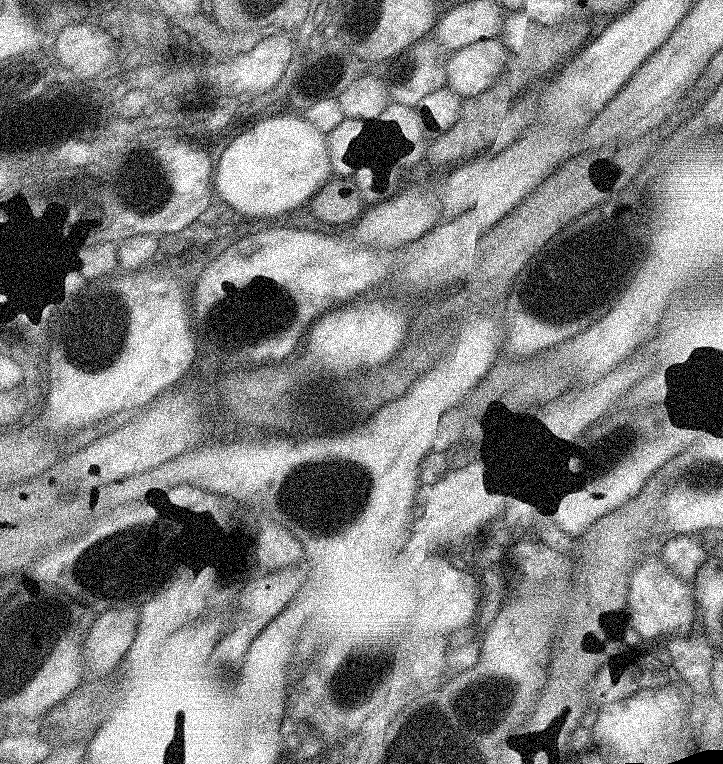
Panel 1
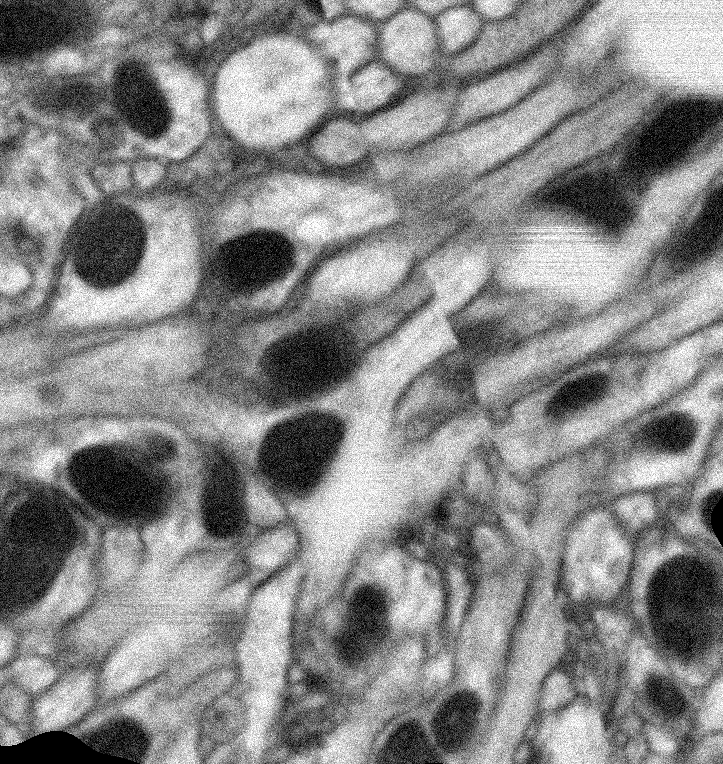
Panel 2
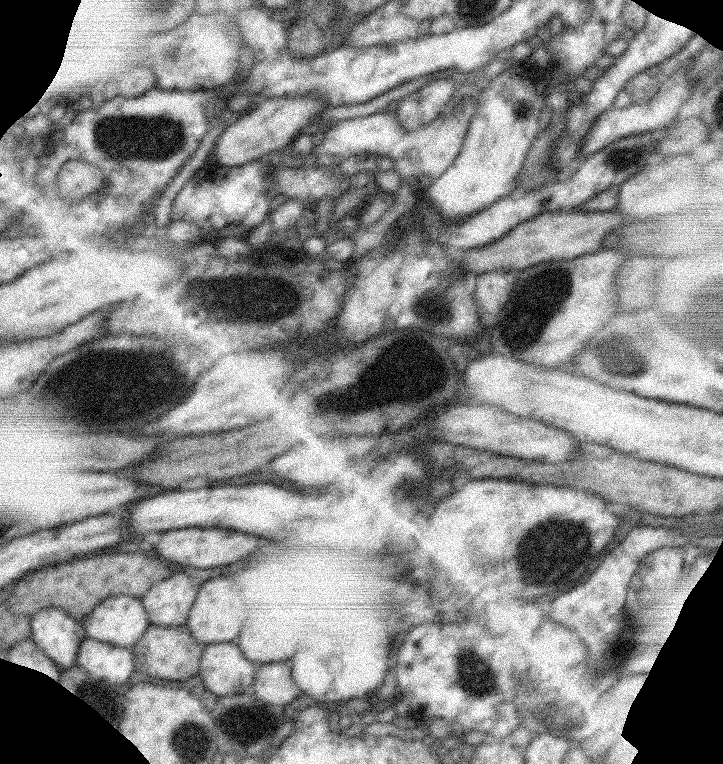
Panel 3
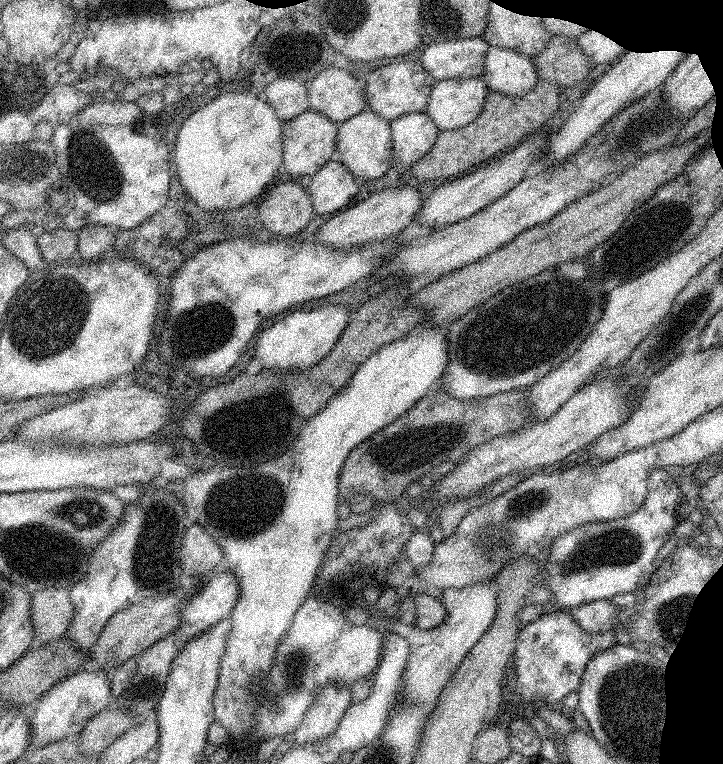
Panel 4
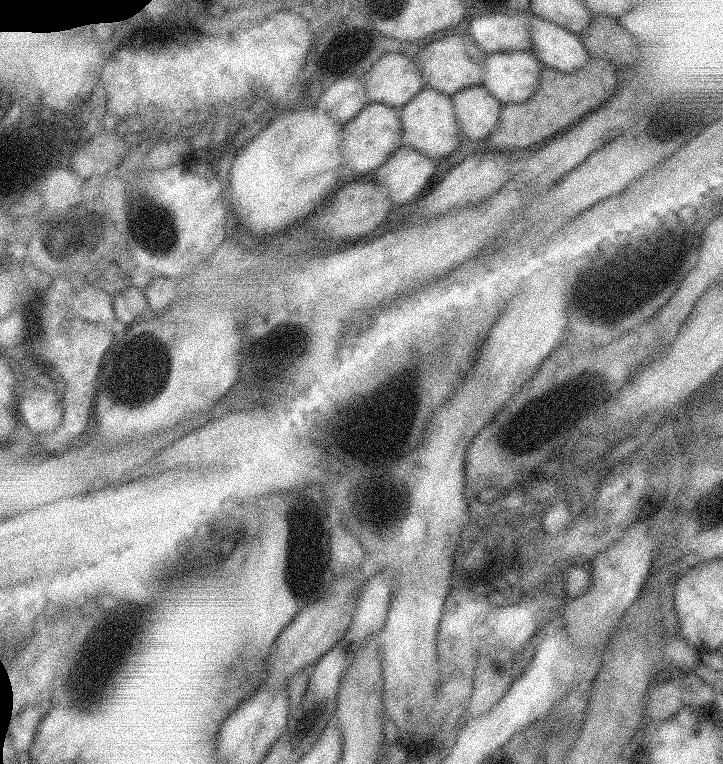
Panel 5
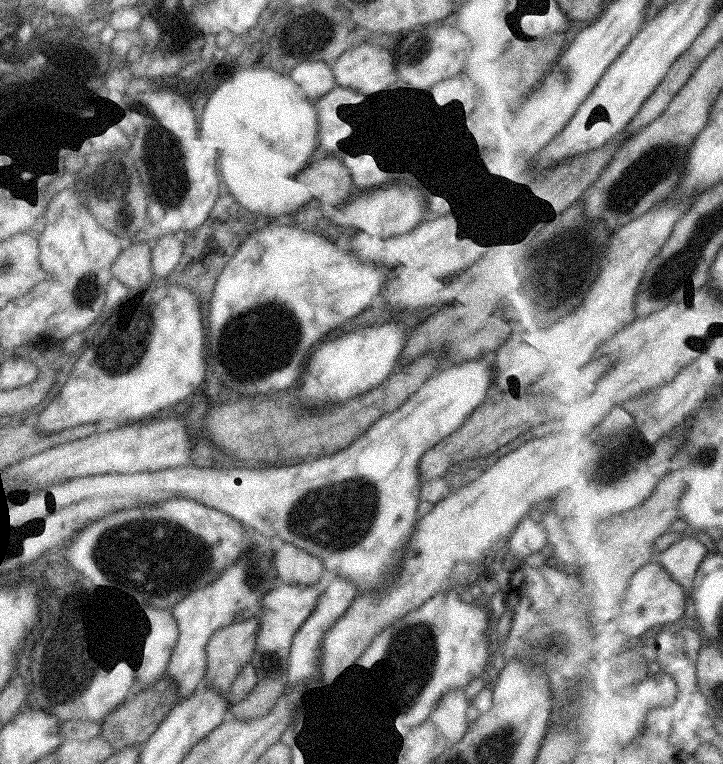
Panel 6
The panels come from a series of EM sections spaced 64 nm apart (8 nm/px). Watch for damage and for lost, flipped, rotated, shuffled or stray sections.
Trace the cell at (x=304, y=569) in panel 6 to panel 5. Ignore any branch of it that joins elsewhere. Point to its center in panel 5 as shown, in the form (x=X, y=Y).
(x=348, y=552)

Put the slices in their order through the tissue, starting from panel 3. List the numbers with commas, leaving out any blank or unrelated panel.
3, 5, 4, 2, 1, 6

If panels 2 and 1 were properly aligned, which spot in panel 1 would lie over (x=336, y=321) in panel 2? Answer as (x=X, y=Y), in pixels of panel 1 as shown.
(x=347, y=373)

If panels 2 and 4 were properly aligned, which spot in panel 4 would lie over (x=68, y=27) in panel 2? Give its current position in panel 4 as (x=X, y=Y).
(x=24, y=94)

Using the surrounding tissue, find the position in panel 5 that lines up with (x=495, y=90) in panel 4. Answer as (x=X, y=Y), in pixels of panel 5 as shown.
(x=551, y=67)

